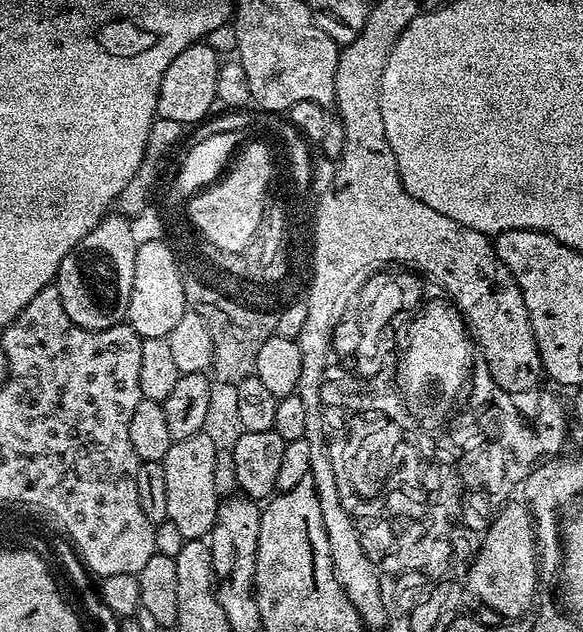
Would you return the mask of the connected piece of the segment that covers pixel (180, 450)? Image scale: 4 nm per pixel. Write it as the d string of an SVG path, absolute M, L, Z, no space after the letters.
M201 430L193 437L174 440L169 453L165 453L162 464L165 469L167 519L177 525L181 537L207 539L217 521L221 497L213 485L213 461L217 461L219 450L206 431Z

